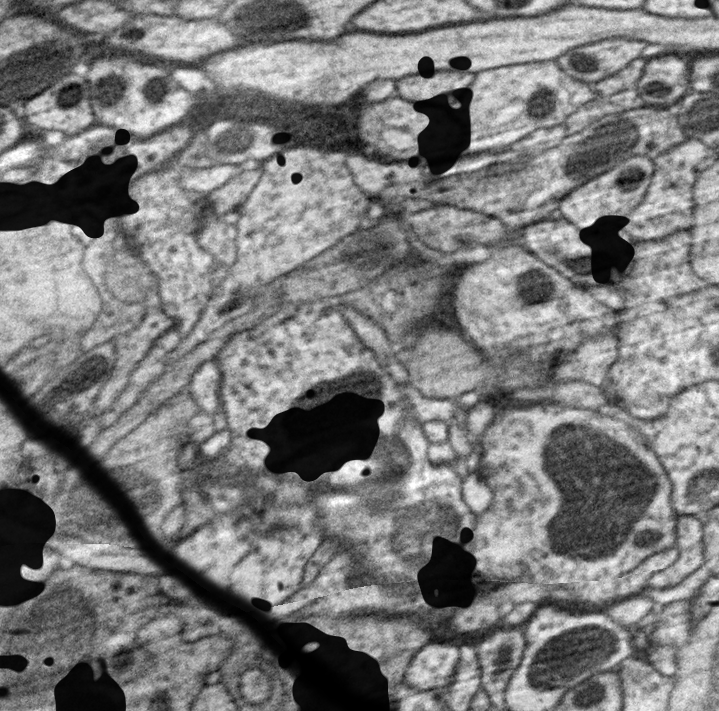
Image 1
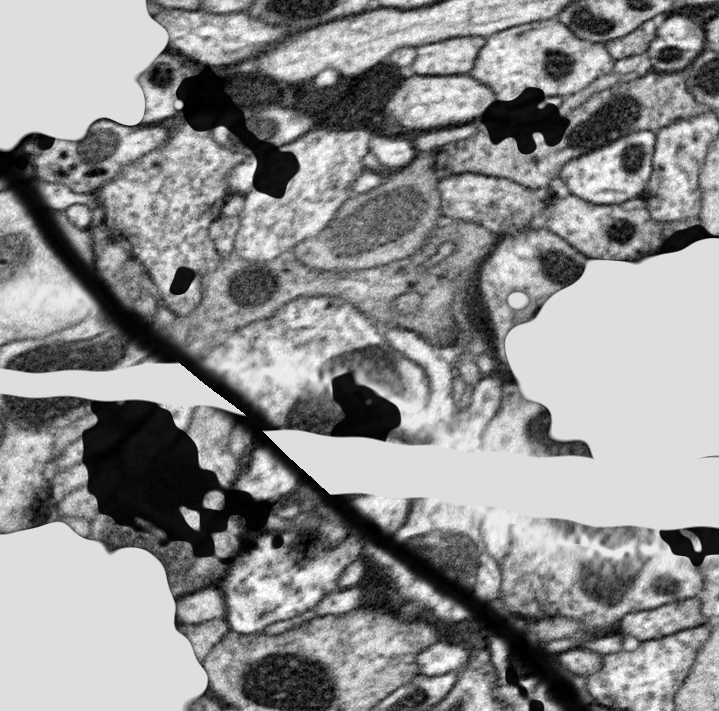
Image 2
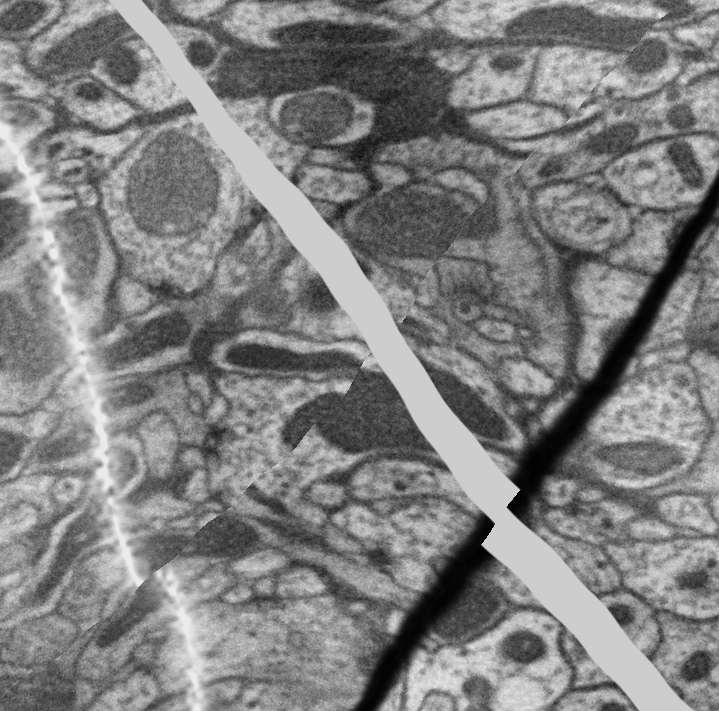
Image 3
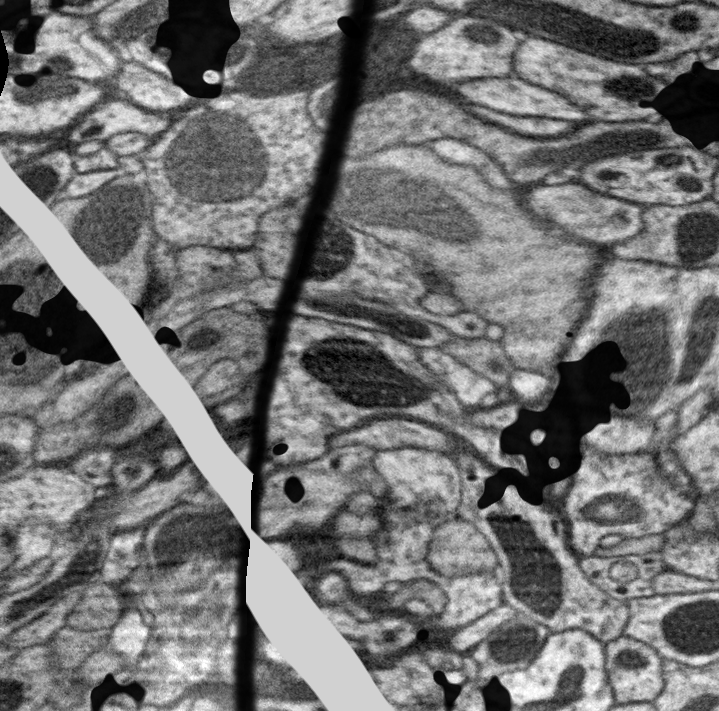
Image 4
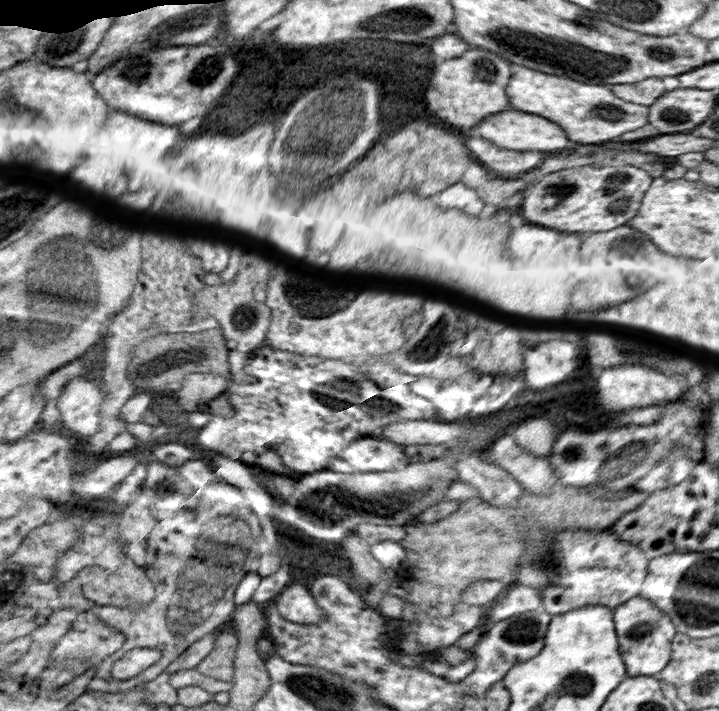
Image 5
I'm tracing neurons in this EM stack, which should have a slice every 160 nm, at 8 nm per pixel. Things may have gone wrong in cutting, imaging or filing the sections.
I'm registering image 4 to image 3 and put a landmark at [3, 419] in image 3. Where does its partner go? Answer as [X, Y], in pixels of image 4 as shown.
[8, 410]

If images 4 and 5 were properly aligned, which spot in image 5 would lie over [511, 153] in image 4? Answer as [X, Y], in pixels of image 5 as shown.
[481, 195]

